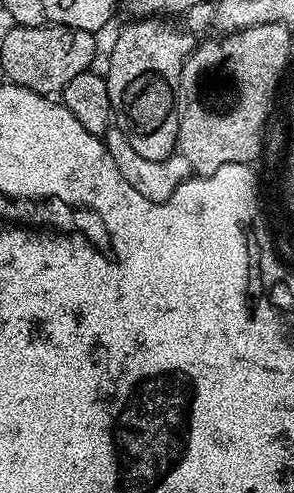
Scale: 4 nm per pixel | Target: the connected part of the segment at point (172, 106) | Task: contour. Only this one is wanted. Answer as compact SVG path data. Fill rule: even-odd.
M134 18L118 32L114 40L114 53L110 56L110 65L104 68L111 113L115 125L128 138L136 154L152 161L163 161L175 153L178 143L180 110L178 107L178 89L181 89L180 74L188 56L196 47L196 36L178 28L166 18Z

